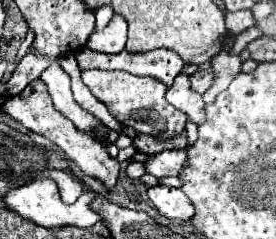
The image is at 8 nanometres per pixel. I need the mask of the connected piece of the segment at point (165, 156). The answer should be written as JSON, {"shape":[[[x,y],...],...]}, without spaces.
{"shape":[[[163,151],[157,155],[151,155],[145,163],[147,173],[155,177],[177,177],[187,163],[187,151]]]}

